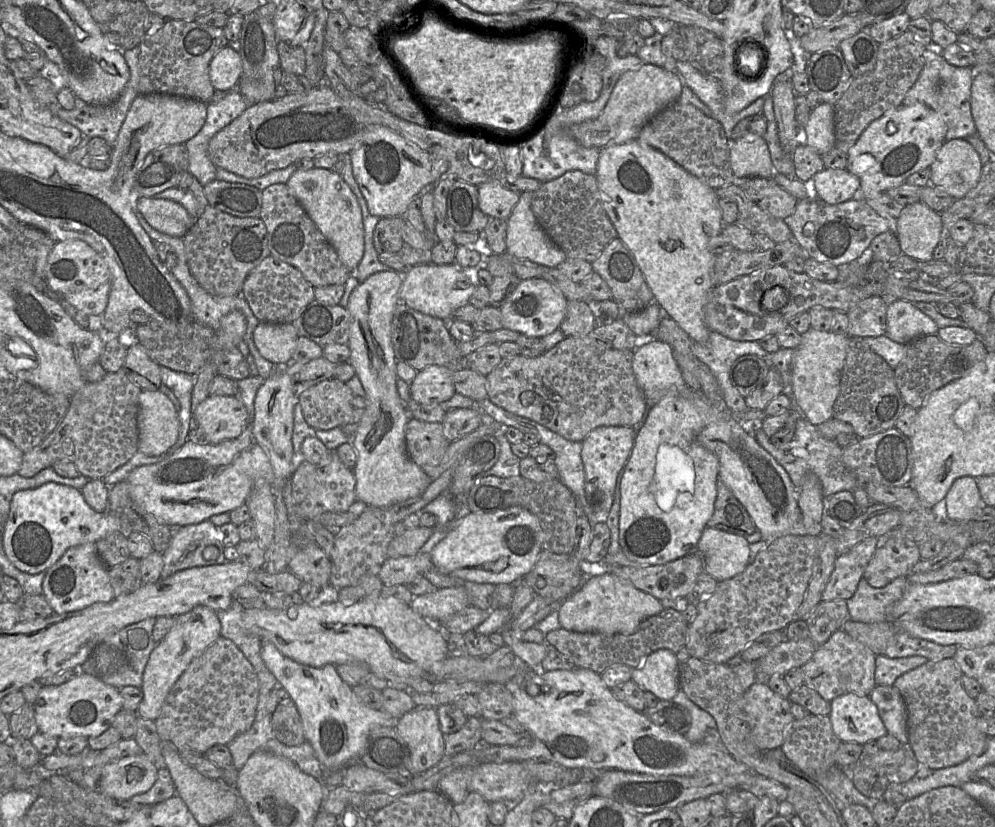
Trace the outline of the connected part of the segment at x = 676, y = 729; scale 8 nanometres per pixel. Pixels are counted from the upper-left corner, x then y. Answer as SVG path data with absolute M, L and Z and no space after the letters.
M659 700L654 707L645 708L642 713L653 724L673 733L684 735L690 728L689 711L672 700Z

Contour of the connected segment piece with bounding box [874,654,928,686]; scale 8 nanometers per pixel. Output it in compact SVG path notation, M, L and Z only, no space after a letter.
M883 654L876 655L875 683L879 686L893 686L899 676L919 667L927 661L925 657L919 655L901 658L889 658Z

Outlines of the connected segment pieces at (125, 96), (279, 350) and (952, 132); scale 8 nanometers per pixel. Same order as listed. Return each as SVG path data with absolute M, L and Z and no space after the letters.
M139 47L124 50L123 56L130 70L129 81L126 88L119 96L119 98L109 105L90 105L80 100L77 100L77 106L72 110L66 110L60 107L57 103L52 103L51 110L55 116L62 121L75 126L81 133L90 138L100 137L103 138L112 148L114 147L120 128L125 120L129 107L132 101L138 95L138 83L139 83Z
M259 323L253 332L253 343L259 354L277 367L292 362L299 335L292 323Z
M933 44L923 53L924 66L917 80L905 94L901 106L923 103L937 112L947 126L945 140L965 139L976 135L977 130L971 113L971 85L974 71L971 67L956 67L949 64Z

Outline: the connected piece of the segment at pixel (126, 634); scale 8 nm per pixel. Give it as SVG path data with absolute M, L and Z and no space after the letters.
M147 618L131 624L101 640L88 658L73 671L86 673L99 678L104 683L118 689L124 686L141 687L143 672L151 652L157 643L152 636L156 618Z

